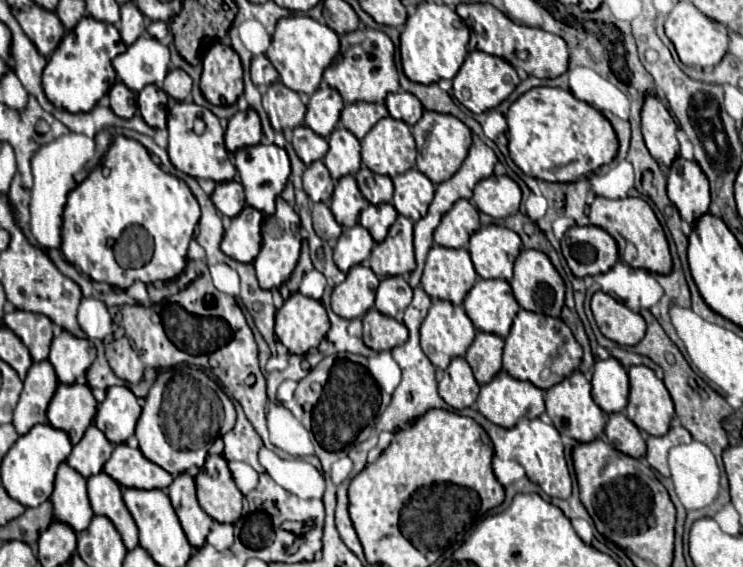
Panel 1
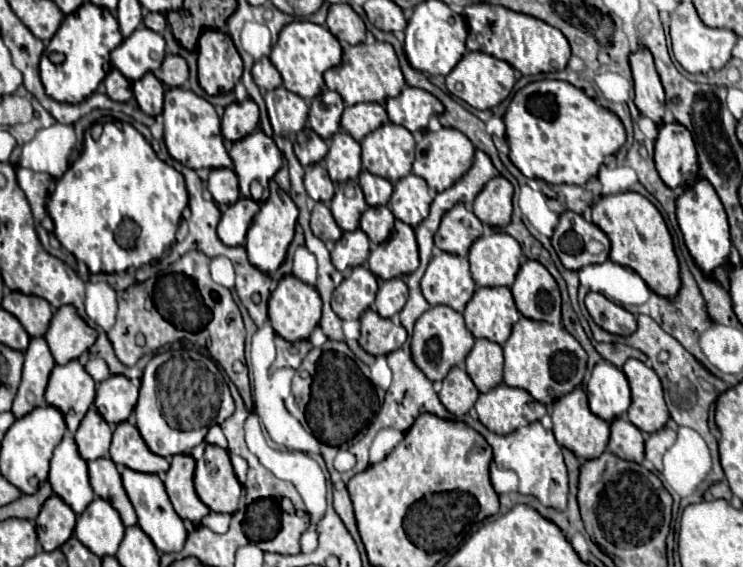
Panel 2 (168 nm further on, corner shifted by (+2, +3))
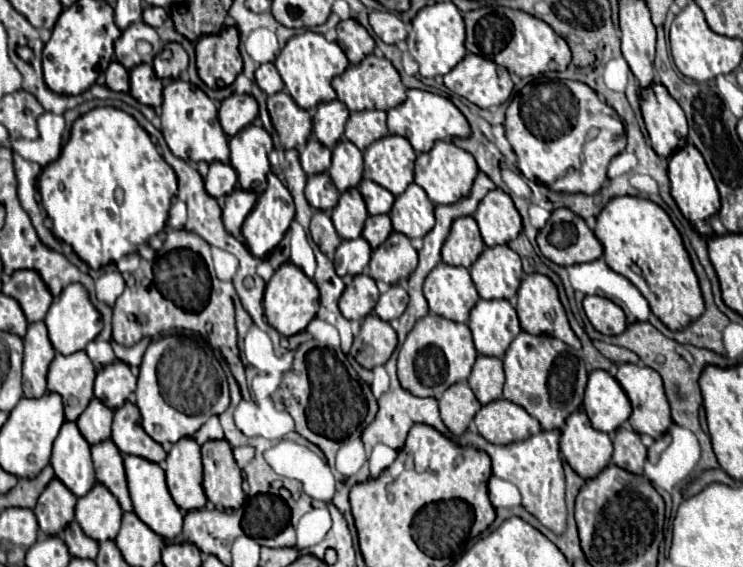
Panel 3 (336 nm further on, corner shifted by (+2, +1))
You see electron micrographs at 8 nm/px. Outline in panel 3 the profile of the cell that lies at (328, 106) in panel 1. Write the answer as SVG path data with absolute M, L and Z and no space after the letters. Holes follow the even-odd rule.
M334 99L328 103L320 103L312 119L318 141L326 147L334 147L344 133L346 119L348 119L348 109L342 101Z

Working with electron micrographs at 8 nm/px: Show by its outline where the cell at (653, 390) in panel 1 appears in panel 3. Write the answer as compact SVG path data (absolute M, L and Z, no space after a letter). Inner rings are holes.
M622 363L618 367L616 379L618 379L618 383L622 385L622 389L626 391L628 399L632 403L632 415L628 419L632 429L636 433L640 433L640 435L646 433L646 435L650 435L654 439L664 435L666 429L672 425L672 417L670 417L670 405L668 405L668 399L664 395L660 375L650 367L642 367L642 365L634 365L634 363Z

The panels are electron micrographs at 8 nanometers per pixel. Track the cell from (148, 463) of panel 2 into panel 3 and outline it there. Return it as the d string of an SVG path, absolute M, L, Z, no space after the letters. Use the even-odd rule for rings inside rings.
M124 403L114 411L112 441L124 455L136 455L152 463L162 463L166 459L164 447L144 433L138 407L132 403Z

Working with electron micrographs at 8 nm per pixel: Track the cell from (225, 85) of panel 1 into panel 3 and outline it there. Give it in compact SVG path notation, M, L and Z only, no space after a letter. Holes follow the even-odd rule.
M226 27L220 35L204 35L196 43L196 67L200 79L210 89L222 89L234 83L242 73L238 53L238 29Z

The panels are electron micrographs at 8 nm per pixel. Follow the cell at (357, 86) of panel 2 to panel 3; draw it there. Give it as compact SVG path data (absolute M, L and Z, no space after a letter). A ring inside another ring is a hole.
M374 53L364 57L358 65L348 65L346 71L332 79L332 87L338 99L350 111L364 111L364 109L392 109L406 99L406 87L400 79L400 73L386 57L376 57Z

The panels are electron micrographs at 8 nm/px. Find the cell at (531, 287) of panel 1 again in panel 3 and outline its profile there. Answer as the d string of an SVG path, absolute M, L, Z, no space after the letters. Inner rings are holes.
M530 273L522 279L520 283L520 289L518 289L518 303L516 303L516 311L518 311L518 319L520 319L520 327L528 333L534 333L534 335L550 335L550 337L556 337L556 339L562 339L566 345L574 347L574 349L580 349L580 341L578 337L574 335L574 331L570 329L568 325L568 319L566 319L566 313L564 313L564 307L558 299L558 289L556 285L542 273Z

